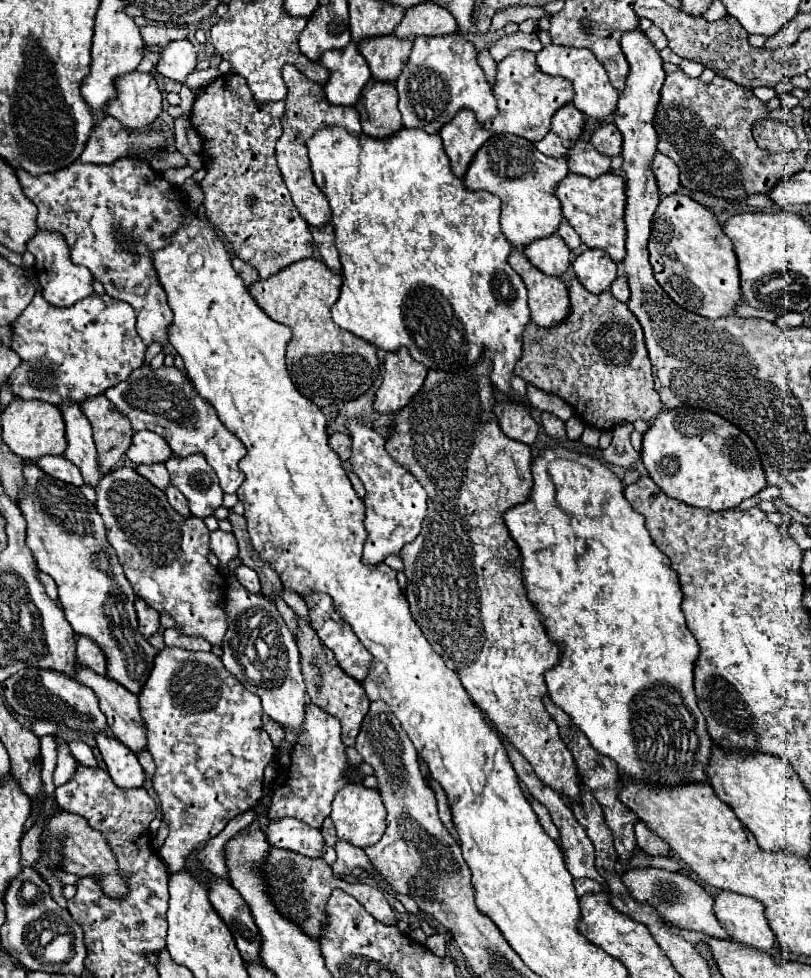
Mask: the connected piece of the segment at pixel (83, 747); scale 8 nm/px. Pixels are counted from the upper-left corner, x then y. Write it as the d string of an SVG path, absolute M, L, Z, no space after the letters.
M70 741L68 747L70 747L70 753L72 753L80 763L84 763L84 765L88 765L88 767L96 767L96 757L94 757L92 749L90 749L84 741Z

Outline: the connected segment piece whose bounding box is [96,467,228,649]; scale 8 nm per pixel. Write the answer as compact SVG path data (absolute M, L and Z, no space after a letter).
M122 467L104 475L96 485L96 493L98 493L96 511L104 519L108 543L114 547L134 593L158 613L168 613L184 635L204 637L212 647L222 649L222 639L228 631L226 579L216 567L208 563L210 531L204 525L204 521L198 517L194 517L194 521L190 517L188 519L180 517L170 507L166 495L158 487L154 487L146 477L142 477L136 469L130 467Z

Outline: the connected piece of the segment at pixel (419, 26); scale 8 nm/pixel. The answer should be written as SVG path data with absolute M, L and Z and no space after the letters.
M428 1L428 3L420 3L418 7L412 7L410 11L406 11L394 35L398 39L414 41L420 35L428 35L428 37L430 35L452 35L456 31L458 31L458 23L450 15L450 11Z

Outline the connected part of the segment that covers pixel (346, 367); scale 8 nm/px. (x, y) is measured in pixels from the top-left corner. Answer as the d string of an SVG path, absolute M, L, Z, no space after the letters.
M300 259L272 275L270 279L258 279L248 287L250 295L270 319L292 329L292 339L286 347L288 373L298 391L318 407L360 397L372 387L374 379L380 373L376 347L356 337L354 333L340 329L332 321L330 309L340 297L340 285L342 277L330 271L322 261Z

